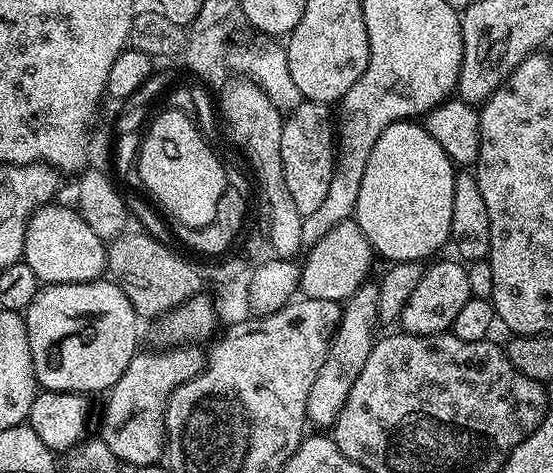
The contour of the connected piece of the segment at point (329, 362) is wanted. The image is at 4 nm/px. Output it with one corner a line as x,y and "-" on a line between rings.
368,280
362,282
347,301
342,303
339,323
335,325
335,335
331,337
331,343
325,352
325,364
321,364
321,369
313,380
313,388
309,388
307,417
312,427
334,427
341,408
345,408
345,400
349,400
349,391
353,389
357,376
361,376
361,368
365,368
365,360
369,360
369,352
373,352
377,341
375,326
380,325
377,312
378,295
378,281

